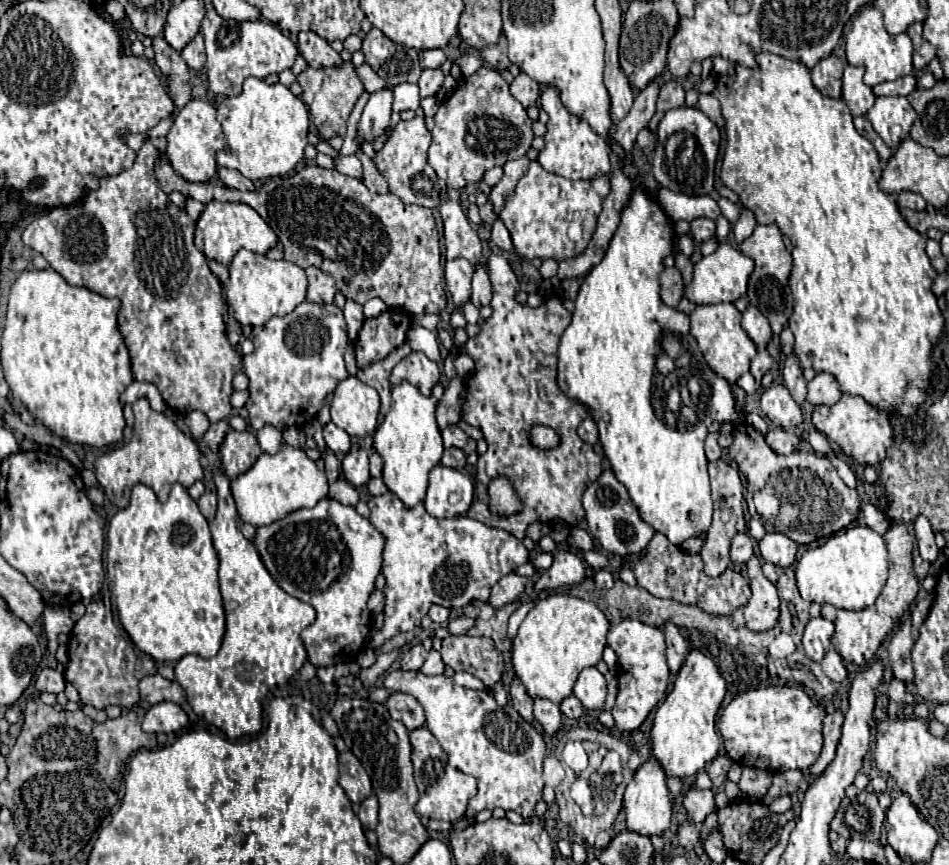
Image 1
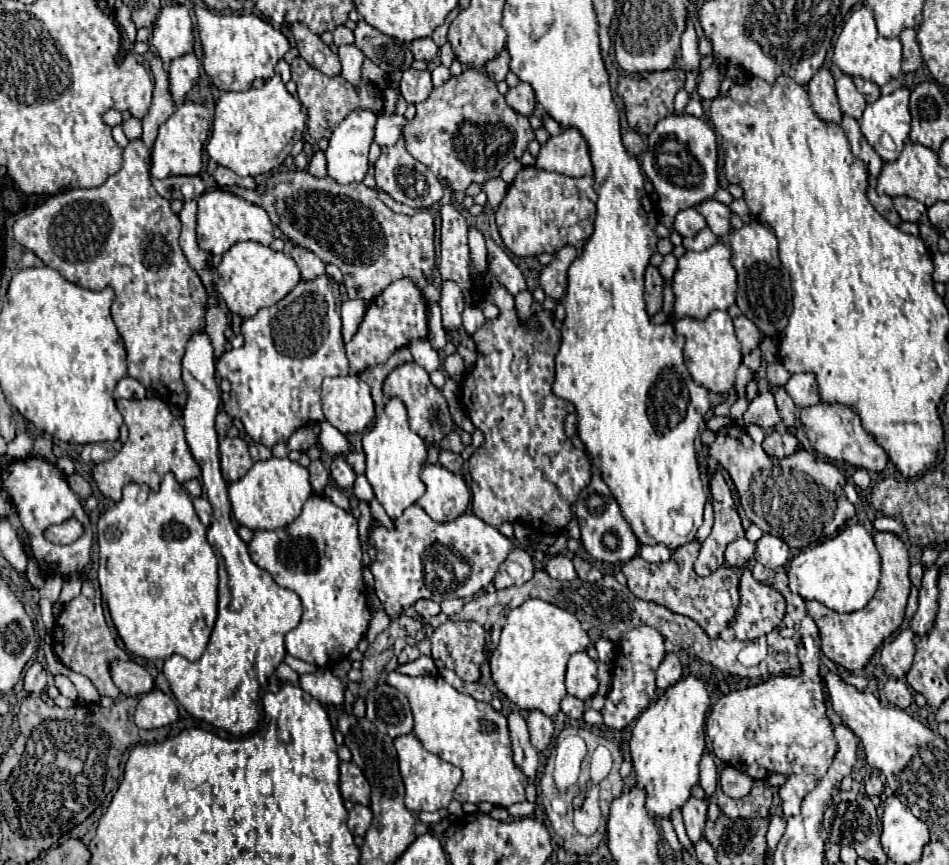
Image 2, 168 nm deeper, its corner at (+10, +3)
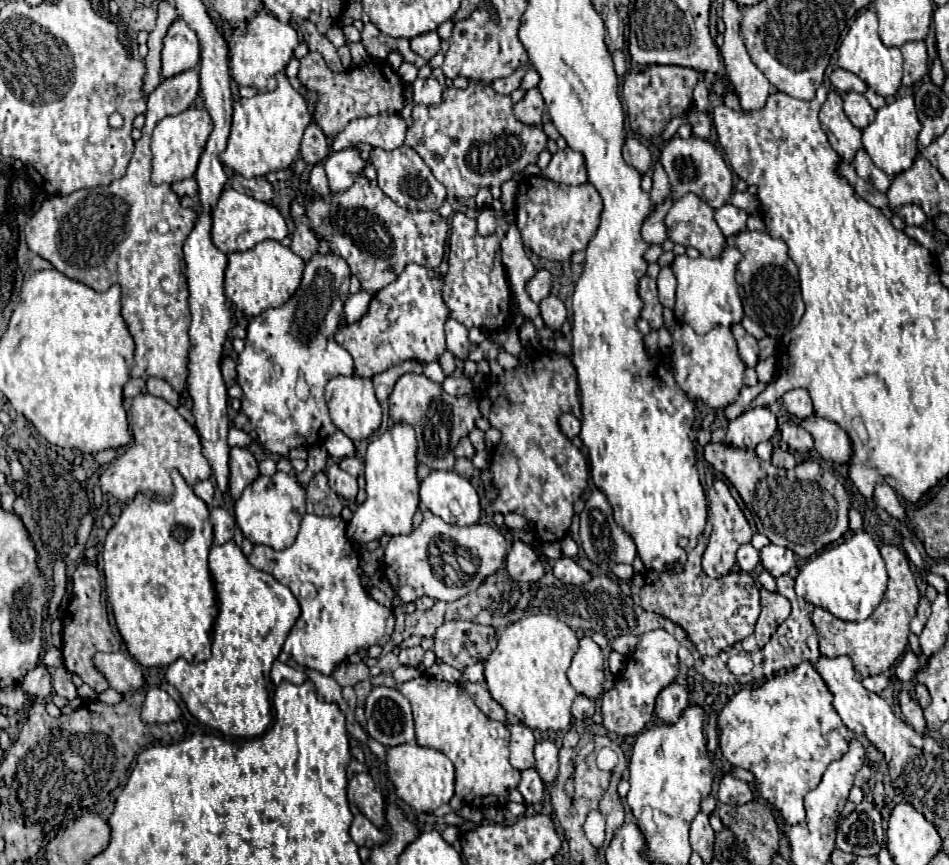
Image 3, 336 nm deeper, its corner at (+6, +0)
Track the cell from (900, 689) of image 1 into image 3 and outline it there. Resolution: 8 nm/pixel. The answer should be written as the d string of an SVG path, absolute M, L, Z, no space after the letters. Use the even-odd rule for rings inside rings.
M900 690L900 692L898 692L898 704L900 704L900 710L902 710L906 722L908 722L916 732L926 732L926 722L924 722L922 708L920 708L920 704L918 704L906 690Z

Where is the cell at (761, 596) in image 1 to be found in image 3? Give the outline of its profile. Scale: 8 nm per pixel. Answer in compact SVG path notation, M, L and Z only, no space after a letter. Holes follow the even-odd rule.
M760 588L760 606L762 606L762 612L756 622L754 634L742 640L742 648L746 652L760 650L776 632L776 628L790 616L790 602L778 592L768 592Z

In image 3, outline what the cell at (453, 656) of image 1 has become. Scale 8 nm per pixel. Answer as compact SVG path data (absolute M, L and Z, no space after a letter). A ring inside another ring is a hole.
M450 620L450 622L444 622L436 630L434 642L436 642L434 644L436 658L440 658L442 662L464 672L466 666L482 662L492 654L492 650L496 648L496 634L492 630L492 626L480 626L476 622L466 622L466 620Z

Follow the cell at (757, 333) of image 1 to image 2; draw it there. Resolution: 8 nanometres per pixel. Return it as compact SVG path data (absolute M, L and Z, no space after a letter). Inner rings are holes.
M746 315L736 317L734 327L736 327L736 337L738 337L740 345L742 345L742 353L750 353L752 349L756 349L760 345L762 333L758 331L758 327Z

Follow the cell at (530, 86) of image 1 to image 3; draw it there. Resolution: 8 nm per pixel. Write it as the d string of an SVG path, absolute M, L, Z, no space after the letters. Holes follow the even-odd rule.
M532 88L524 94L524 98L520 102L514 104L514 114L520 122L524 124L532 124L538 126L542 122L542 114L544 114L544 100L542 94L538 92L538 88Z

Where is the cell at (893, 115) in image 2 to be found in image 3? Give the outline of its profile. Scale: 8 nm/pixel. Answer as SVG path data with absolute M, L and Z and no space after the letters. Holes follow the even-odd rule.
M912 96L894 98L890 104L880 108L876 112L876 120L862 130L862 146L868 152L868 156L874 160L874 164L882 168L890 178L894 178L896 174L900 174L900 170L908 170L908 166L912 166L912 158L916 158L918 154L916 140L920 130L922 126L916 116L914 98Z

